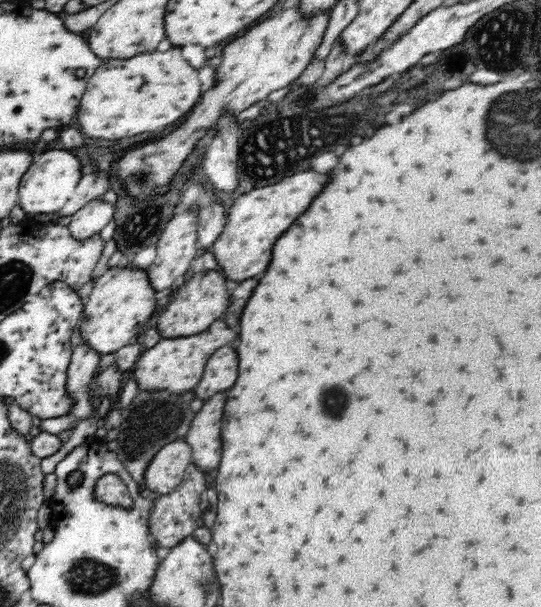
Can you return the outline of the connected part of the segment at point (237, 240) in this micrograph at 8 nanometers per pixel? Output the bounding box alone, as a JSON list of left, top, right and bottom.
[212,171,330,281]

